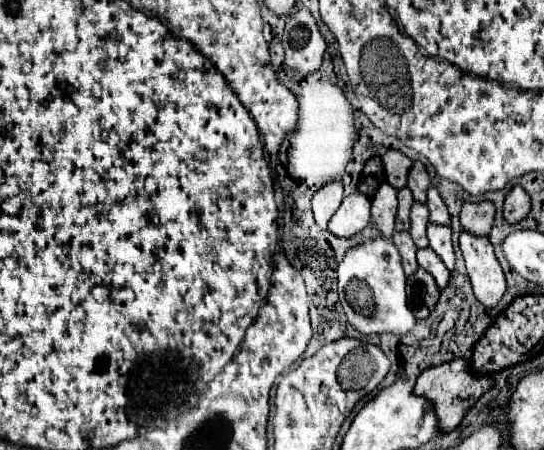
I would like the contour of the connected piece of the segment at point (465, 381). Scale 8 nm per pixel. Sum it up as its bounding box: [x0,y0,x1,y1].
[413,358,493,434]

